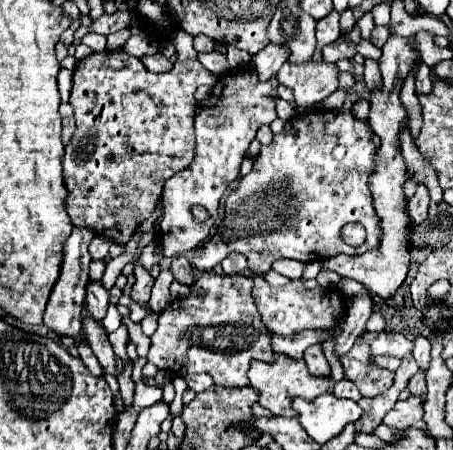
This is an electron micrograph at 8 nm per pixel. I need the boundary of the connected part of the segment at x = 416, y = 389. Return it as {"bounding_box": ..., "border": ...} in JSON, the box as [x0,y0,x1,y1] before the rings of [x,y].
{"bounding_box":[409,371,425,399],"border":[[[419,371],[411,381],[409,381],[409,389],[411,389],[411,393],[413,395],[419,395],[419,397],[423,397],[425,399],[425,373],[423,371]]]}

